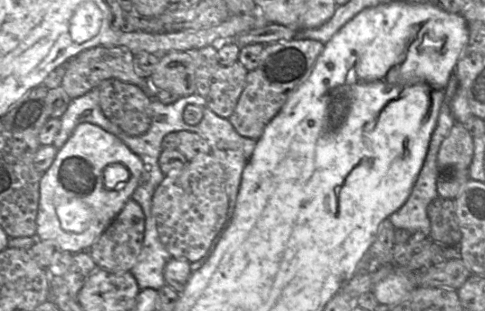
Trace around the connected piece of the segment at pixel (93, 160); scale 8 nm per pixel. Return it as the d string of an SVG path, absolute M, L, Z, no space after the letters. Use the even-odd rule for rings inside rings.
M92 123L79 124L66 143L58 149L55 159L40 181L40 198L37 214L36 238L52 244L56 249L76 254L89 251L102 233L109 227L125 204L131 199L143 172L143 163L138 155L118 137ZM112 164L122 164L129 171L129 179L119 189L106 187L104 172Z

